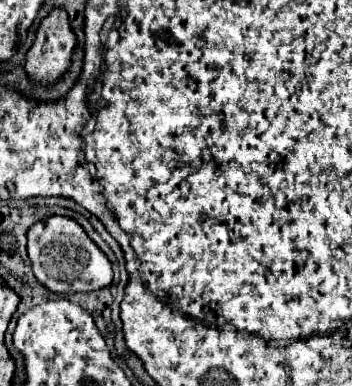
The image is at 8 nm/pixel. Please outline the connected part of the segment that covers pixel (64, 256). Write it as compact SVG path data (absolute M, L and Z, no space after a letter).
M52 215L34 223L28 231L28 255L36 279L54 293L70 295L80 291L98 291L112 283L112 265L108 257L70 217Z

